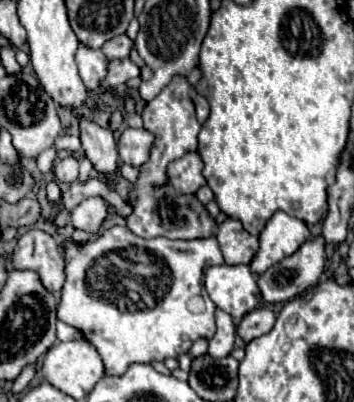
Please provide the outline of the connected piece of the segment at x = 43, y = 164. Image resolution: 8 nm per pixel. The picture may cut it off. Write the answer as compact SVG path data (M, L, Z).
M49 148L49 150L45 150L45 152L41 152L39 156L37 156L37 168L43 172L43 174L47 174L49 170L51 170L51 166L53 166L53 160L55 160L55 148Z

